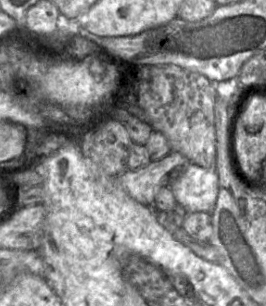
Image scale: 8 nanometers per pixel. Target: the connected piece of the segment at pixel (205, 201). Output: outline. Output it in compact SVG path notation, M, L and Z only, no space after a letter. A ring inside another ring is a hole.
M189 164L169 188L177 204L180 204L187 214L211 213L218 197L218 174L216 169Z

